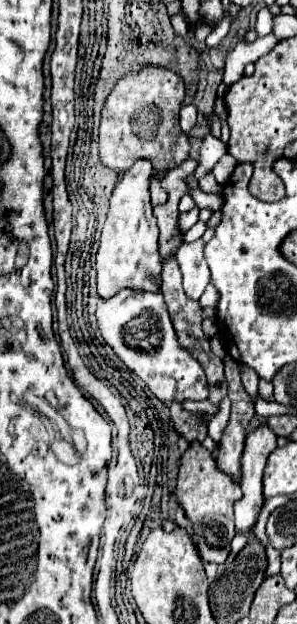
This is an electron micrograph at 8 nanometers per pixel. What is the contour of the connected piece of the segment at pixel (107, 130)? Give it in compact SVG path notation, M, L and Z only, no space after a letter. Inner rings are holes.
M144 67L142 71L124 75L118 81L118 85L114 87L114 91L110 93L110 97L106 101L106 107L102 111L100 143L98 143L100 163L104 167L116 171L118 175L122 175L122 173L126 173L126 169L130 169L134 165L134 161L150 159L154 163L154 173L150 175L150 179L154 179L162 171L168 173L176 165L184 163L188 159L190 143L188 143L188 137L182 133L182 129L178 125L178 111L182 107L182 99L184 99L184 83L172 71L166 71L162 67Z

